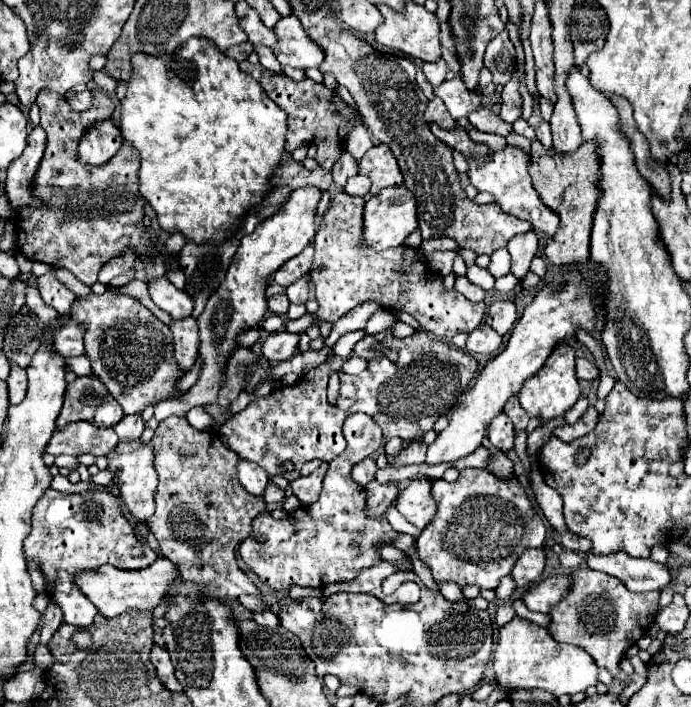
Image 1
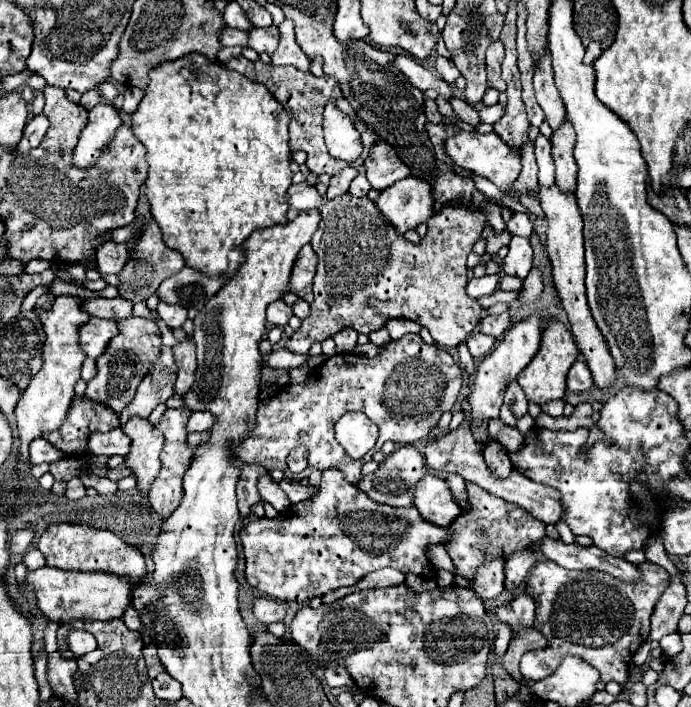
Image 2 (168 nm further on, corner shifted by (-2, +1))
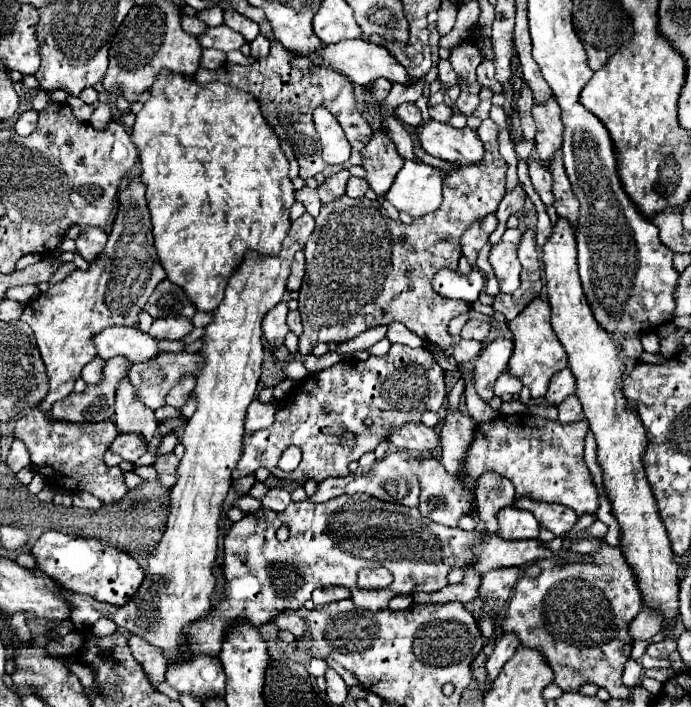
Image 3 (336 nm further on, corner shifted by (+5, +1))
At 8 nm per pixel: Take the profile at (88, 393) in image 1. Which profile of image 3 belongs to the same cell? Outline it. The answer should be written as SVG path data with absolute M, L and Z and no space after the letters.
M32 408L32 412L26 412L16 422L16 428L14 428L14 438L26 444L32 466L36 466L38 474L50 482L48 486L64 488L70 492L84 490L100 498L104 504L114 504L122 500L128 492L122 470L108 468L102 460L104 450L108 450L108 444L112 444L116 436L118 436L118 430L112 420L104 420L96 424L52 424L52 420L46 420L46 416L38 408Z

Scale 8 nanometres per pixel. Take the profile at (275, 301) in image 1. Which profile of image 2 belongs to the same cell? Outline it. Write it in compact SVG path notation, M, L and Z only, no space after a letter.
M277 300L275 304L271 304L271 308L267 308L267 322L271 326L285 326L291 314L293 314L291 306L285 304L283 300Z

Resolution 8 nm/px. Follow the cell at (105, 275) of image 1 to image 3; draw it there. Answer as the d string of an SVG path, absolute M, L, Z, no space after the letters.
M84 226L80 236L76 238L76 250L80 252L80 256L86 262L92 262L102 250L104 250L104 242L108 240L108 234L98 228L98 226Z

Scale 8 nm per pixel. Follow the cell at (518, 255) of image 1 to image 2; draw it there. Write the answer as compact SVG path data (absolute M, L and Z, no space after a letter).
M515 236L509 244L509 254L503 260L503 272L525 278L531 270L531 262L533 262L533 248L529 244L529 238Z

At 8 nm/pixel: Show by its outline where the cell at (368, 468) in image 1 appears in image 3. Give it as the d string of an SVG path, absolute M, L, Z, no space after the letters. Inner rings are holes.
M392 344L390 352L384 356L370 356L364 362L356 358L342 360L296 384L294 396L290 392L282 400L274 424L244 438L242 456L232 470L232 480L250 476L258 468L268 468L276 478L296 482L308 478L322 482L328 476L348 476L348 462L358 460L364 452L372 452L378 442L386 440L388 428L420 422L426 410L438 412L444 404L444 396L444 372L426 348ZM324 404L330 404L328 414L322 412ZM344 432L354 434L354 444L346 446L340 442L340 434ZM290 444L302 450L302 462L296 470L282 472L278 458Z

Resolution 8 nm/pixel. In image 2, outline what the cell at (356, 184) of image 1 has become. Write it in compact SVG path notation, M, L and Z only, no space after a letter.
M359 174L359 176L351 182L349 194L351 194L351 196L367 196L367 192L369 192L369 190L371 190L369 180L365 178L365 174Z

